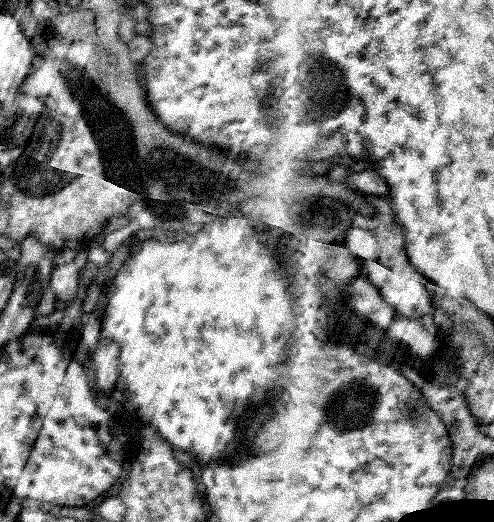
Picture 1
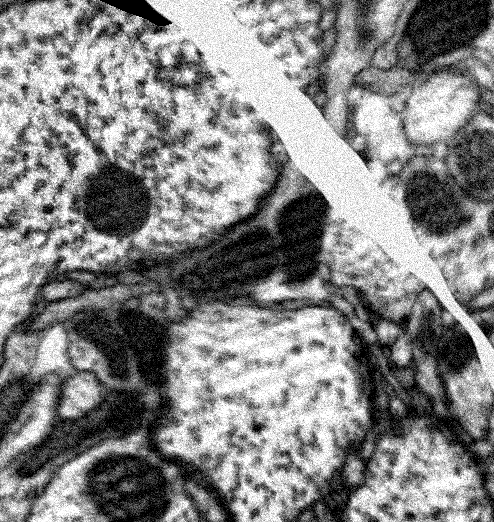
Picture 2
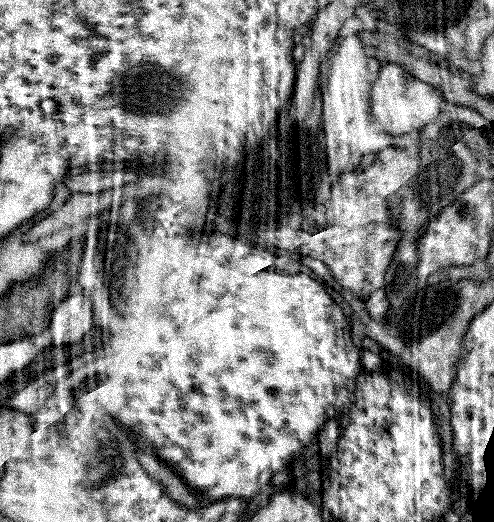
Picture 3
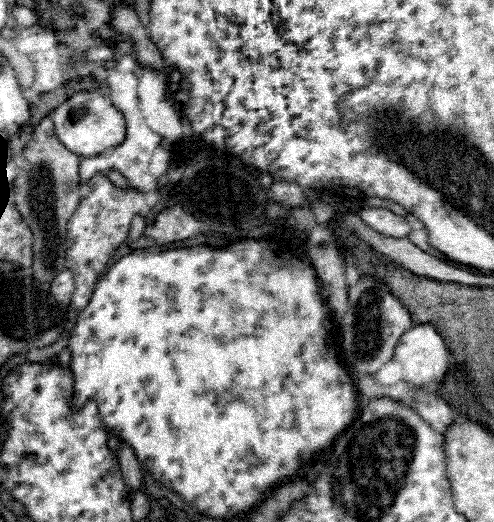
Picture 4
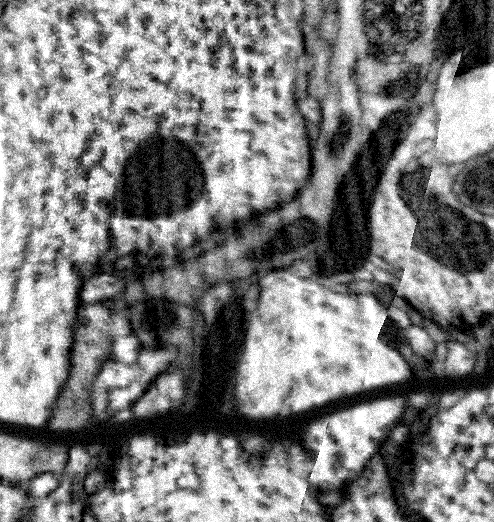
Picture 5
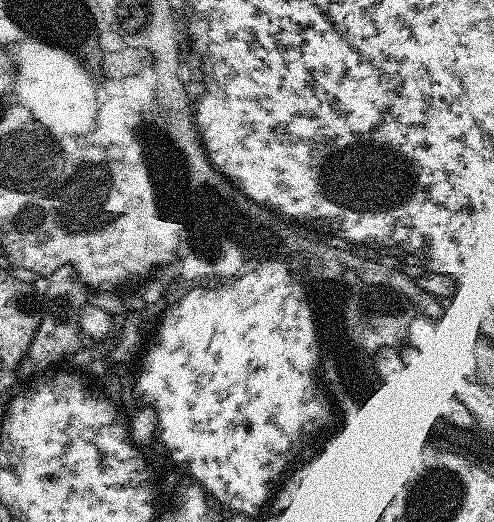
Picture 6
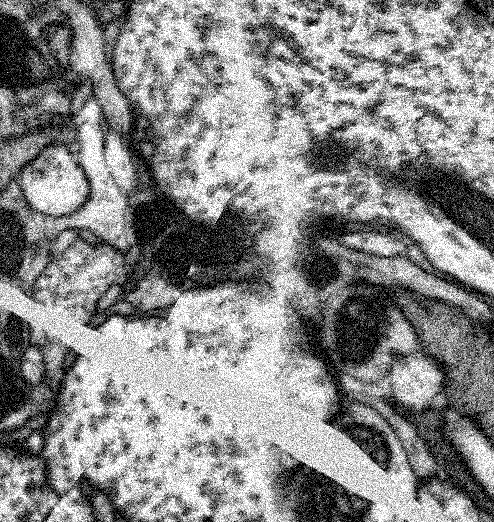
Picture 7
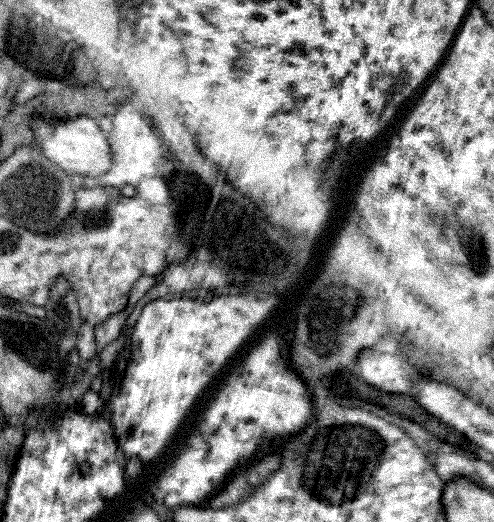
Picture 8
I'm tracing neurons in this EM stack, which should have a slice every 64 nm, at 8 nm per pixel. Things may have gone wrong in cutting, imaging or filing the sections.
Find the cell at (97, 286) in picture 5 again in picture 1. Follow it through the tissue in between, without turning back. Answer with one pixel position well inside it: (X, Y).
(371, 182)

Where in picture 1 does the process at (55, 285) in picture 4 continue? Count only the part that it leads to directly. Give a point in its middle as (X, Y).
(65, 281)

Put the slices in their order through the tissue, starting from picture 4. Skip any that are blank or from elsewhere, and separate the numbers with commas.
4, 7, 3, 8, 2, 6, 1, 5

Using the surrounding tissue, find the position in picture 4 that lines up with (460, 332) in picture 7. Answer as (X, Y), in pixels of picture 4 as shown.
(440, 301)

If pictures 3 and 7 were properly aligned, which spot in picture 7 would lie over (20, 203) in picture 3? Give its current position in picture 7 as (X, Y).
(470, 272)

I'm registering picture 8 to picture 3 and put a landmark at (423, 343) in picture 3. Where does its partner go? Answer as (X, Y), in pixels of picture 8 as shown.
(31, 376)

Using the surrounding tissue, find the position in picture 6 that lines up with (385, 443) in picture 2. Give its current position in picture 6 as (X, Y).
(108, 406)

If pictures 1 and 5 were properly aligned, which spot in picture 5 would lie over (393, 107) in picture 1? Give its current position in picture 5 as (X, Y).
(81, 211)

